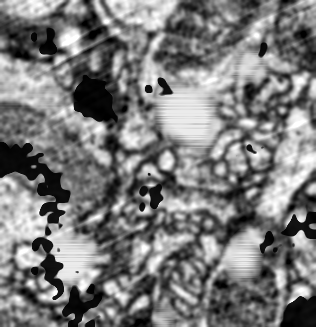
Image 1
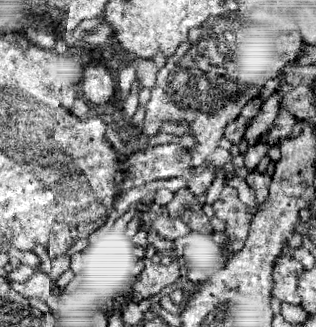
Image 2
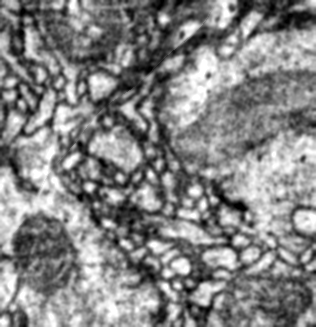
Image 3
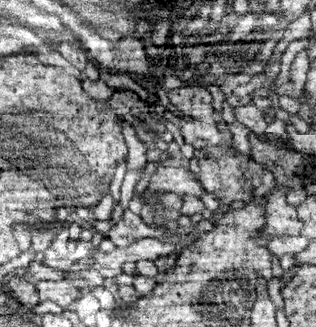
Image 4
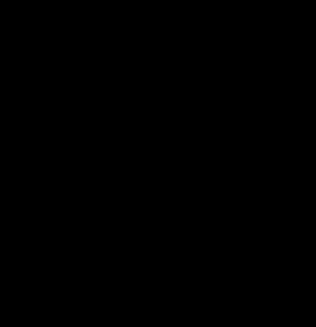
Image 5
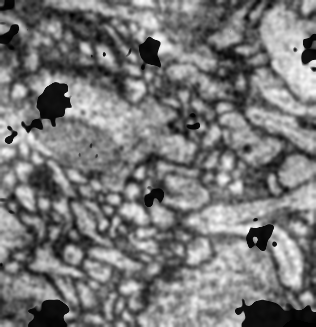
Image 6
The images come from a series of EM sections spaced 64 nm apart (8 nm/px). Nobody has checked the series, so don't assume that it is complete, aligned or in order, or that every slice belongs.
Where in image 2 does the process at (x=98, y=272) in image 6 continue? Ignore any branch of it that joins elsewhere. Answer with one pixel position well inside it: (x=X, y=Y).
(x=41, y=287)

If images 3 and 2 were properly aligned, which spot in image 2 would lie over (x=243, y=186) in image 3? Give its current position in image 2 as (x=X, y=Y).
(x=40, y=207)

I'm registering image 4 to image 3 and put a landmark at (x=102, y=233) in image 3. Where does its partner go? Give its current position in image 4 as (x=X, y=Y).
(x=169, y=271)

